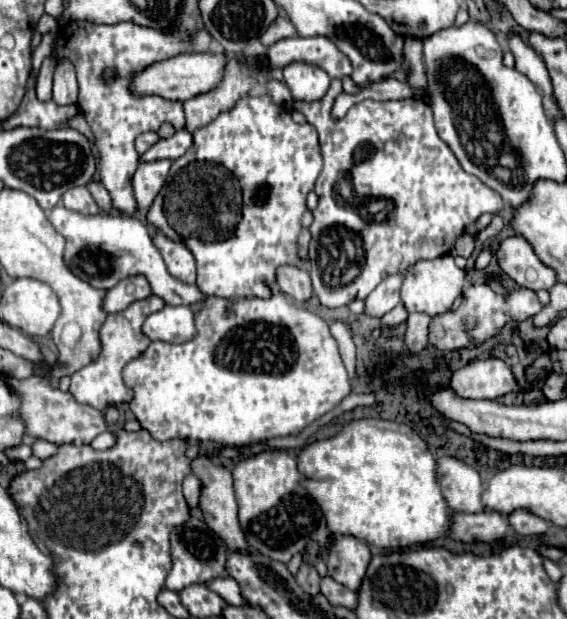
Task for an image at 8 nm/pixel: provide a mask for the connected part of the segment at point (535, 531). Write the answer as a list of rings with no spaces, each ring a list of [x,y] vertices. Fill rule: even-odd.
[[[523,508],[513,510],[509,514],[509,524],[521,536],[541,536],[549,528],[549,524],[543,518],[535,516],[535,514],[531,514],[529,510],[523,510]]]

